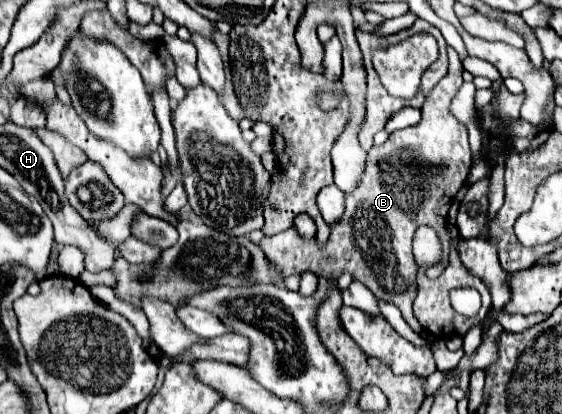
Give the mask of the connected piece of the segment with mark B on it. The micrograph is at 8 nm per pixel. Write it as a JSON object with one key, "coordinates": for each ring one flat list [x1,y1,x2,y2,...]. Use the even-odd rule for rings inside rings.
{"coordinates":[[449,48,449,72,431,90,425,106,421,108,421,122,417,126,389,134,383,146,373,148,367,154,363,180,359,188,347,196,345,214,339,224,331,226,331,236,325,248,317,248,315,240,297,238,293,228,259,242,265,258,277,270,277,276,273,278,275,286,279,286,287,276,303,272,313,272,333,280,337,280,343,272,349,272,353,280,365,284,379,300,395,304,401,310,405,322,417,334,423,332,411,310,417,294,415,274,419,268,411,250,411,242,415,230,427,224,439,234,439,240,443,242,443,258,449,254,449,234,445,230,449,204,463,186,463,178,467,178,469,166,473,163,467,126,461,124,449,110,451,100,463,84,463,72,459,54],[405,150,411,150,411,160,401,158,401,152]]}

